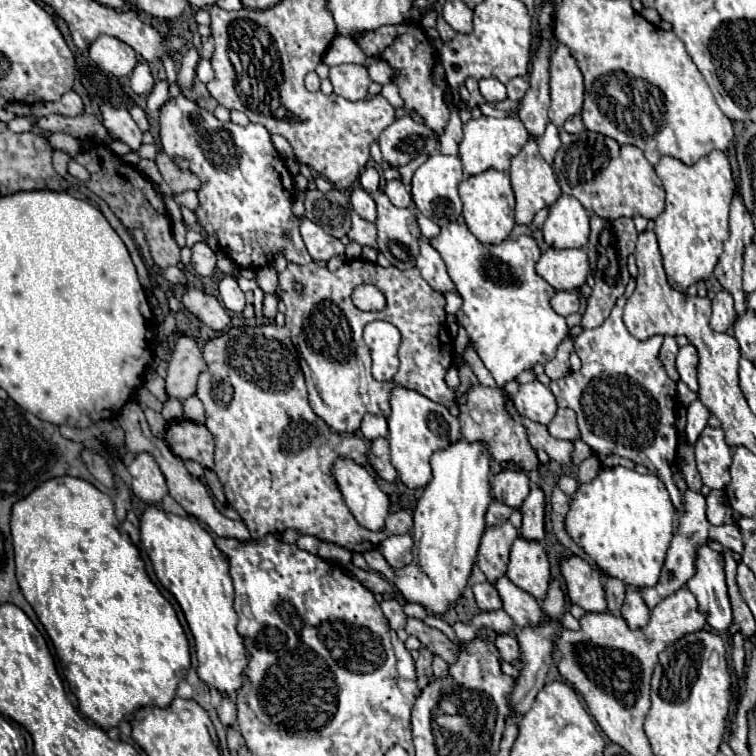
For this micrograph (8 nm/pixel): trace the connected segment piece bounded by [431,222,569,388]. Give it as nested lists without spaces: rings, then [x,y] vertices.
[[[453,222],[443,226],[439,238],[433,238],[431,244],[447,264],[449,278],[463,298],[463,306],[457,312],[457,322],[467,330],[475,352],[483,360],[485,368],[493,374],[497,386],[503,388],[505,382],[517,378],[521,372],[531,370],[535,364],[545,364],[555,356],[557,346],[567,336],[569,328],[565,324],[565,318],[555,314],[549,306],[549,298],[555,294],[555,290],[535,272],[535,264],[541,252],[531,236],[519,236],[517,240],[507,238],[497,246],[483,246],[467,226]]]

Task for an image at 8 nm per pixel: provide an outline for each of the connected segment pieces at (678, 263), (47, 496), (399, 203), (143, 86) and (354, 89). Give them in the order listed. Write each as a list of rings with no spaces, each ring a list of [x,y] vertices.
[[[709,152],[697,164],[681,164],[671,156],[663,156],[655,166],[657,176],[667,192],[665,212],[653,222],[653,232],[659,240],[663,254],[663,266],[669,284],[679,292],[685,292],[689,284],[705,280],[713,274],[713,268],[723,252],[723,244],[729,238],[729,204],[733,200],[733,172],[725,152]]]
[[[59,476],[57,480],[47,480],[45,484],[39,484],[29,496],[21,498],[17,504],[13,504],[11,510],[11,536],[13,536],[13,548],[15,548],[15,566],[17,566],[17,580],[21,586],[23,596],[27,598],[27,602],[33,606],[33,610],[39,616],[39,622],[45,626],[61,670],[71,686],[71,692],[77,696],[79,702],[79,710],[91,718],[97,726],[101,726],[103,730],[117,726],[121,720],[131,720],[133,712],[141,706],[169,706],[169,702],[175,696],[175,688],[179,684],[181,678],[187,676],[187,670],[191,666],[189,660],[189,642],[185,638],[185,632],[177,620],[177,614],[173,610],[173,606],[161,596],[161,592],[157,590],[157,586],[149,580],[147,572],[145,572],[145,562],[139,556],[137,546],[131,542],[129,534],[121,530],[121,522],[115,516],[115,508],[113,508],[113,500],[103,494],[101,490],[97,490],[93,484],[81,480],[81,478],[73,478],[73,476]]]
[[[387,180],[383,186],[383,192],[389,196],[389,200],[397,208],[409,208],[411,206],[411,196],[409,190],[403,186],[401,180]]]
[[[139,62],[131,74],[131,88],[133,92],[147,96],[153,90],[153,74],[151,74],[151,66],[147,62]]]
[[[339,64],[329,68],[329,80],[335,88],[335,94],[351,102],[365,100],[367,88],[371,84],[367,68],[359,64]]]

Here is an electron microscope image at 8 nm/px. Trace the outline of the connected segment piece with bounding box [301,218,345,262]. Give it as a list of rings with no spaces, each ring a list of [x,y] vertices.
[[[307,218],[301,222],[301,236],[303,236],[305,246],[307,246],[313,260],[325,260],[327,262],[333,256],[345,254],[345,246],[341,244],[341,240],[329,236],[327,232],[323,232],[317,224],[313,224]]]

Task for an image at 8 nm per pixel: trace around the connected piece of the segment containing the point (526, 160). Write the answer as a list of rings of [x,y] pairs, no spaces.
[[[529,138],[527,144],[521,148],[521,152],[511,160],[511,184],[513,184],[515,198],[517,198],[515,224],[521,224],[521,226],[533,226],[533,218],[535,218],[537,210],[545,208],[547,204],[553,204],[561,196],[555,172],[541,158],[541,154],[539,154],[537,144],[535,144],[533,138]]]

